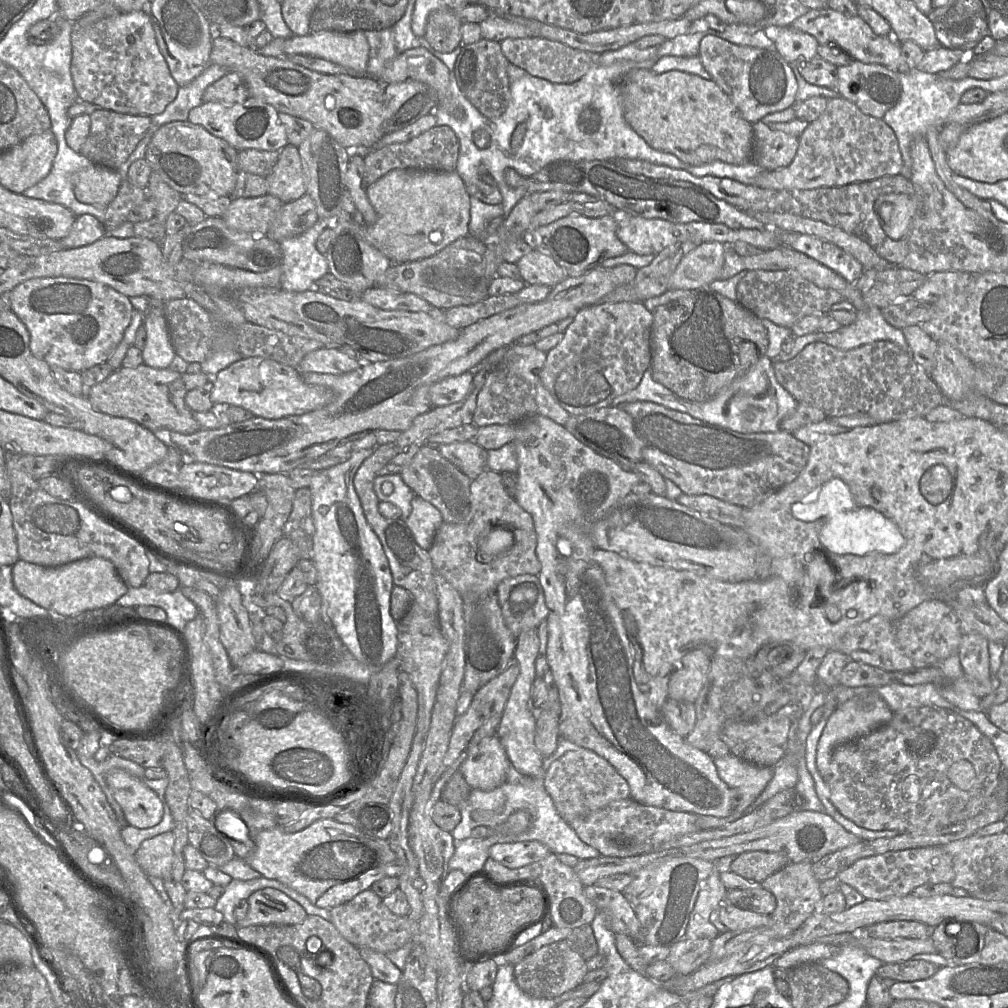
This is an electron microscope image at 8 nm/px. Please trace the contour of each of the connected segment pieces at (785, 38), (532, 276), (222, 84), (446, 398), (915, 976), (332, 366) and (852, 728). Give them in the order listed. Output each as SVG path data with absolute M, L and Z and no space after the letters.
M792 26L778 27L774 32L774 43L777 52L787 63L800 63L813 59L817 55L817 39Z
M533 248L516 263L522 280L529 285L546 285L554 287L567 277L560 267L547 253Z
M228 72L206 88L202 99L203 102L235 104L245 101L249 96L249 90L243 78L236 72Z
M474 371L449 376L431 385L429 396L434 407L447 406L461 401L469 391Z
M907 960L897 963L883 963L876 971L879 978L890 978L899 982L912 982L931 977L939 967L924 960Z
M320 348L308 353L298 369L303 372L342 375L357 370L361 362L348 357L337 348Z
M875 692L856 695L838 705L829 716L817 746L816 766L823 780L827 782L830 777L831 754L838 745L871 733L888 723L892 716L892 710Z

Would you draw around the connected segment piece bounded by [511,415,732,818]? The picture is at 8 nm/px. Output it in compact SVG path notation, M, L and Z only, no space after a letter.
M535 415L511 425L514 425L516 430L515 439L512 443L515 444L518 461L518 470L516 472L518 479L514 499L525 511L531 514L537 535L536 555L541 564L538 578L548 608L546 658L559 690L559 701L561 706L561 714L559 717L560 738L567 739L579 747L587 748L607 760L627 781L630 789L630 797L640 804L663 808L670 811L694 813L699 816L728 818L732 815L730 787L719 777L713 758L707 753L691 746L686 742L685 737L681 737L672 731L664 720L662 712L648 701L646 695L638 687L633 674L633 664L635 660L634 651L629 641L628 633L624 626L621 614L613 601L604 572L594 560L594 551L596 547L590 536L592 526L604 518L625 496L631 493L632 487L640 482L638 475L633 471L622 469L613 460L595 452L592 448L574 437L563 425L556 423L548 417Z

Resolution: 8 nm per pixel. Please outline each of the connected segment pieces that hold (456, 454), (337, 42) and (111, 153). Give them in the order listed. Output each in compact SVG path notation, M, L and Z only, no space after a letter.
M474 440L440 444L437 449L443 457L453 463L471 480L487 469L487 450L479 446Z
M321 31L285 39L285 55L310 55L349 68L358 74L367 72L369 44L365 31L341 33Z
M96 109L91 115L90 134L80 150L80 154L93 164L117 170L122 166L151 125L151 117L147 115L131 115L107 109Z

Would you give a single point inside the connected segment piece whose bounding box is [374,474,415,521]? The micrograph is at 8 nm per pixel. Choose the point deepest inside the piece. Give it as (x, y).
(402, 495)

